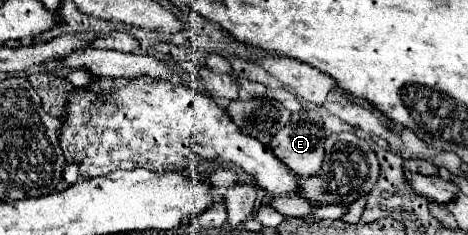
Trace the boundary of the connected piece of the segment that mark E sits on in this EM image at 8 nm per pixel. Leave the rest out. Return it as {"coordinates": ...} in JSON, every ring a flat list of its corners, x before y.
{"coordinates":[[301,105,301,109,293,111,291,123,287,127,283,127,281,131,277,131,277,135,273,135,269,147,273,149,273,153,297,175,297,177,309,177,309,175,317,175,317,171,321,171,321,163,323,163,323,141,325,141,325,131,319,125,319,121,313,121,313,111,303,111,305,107]]}

